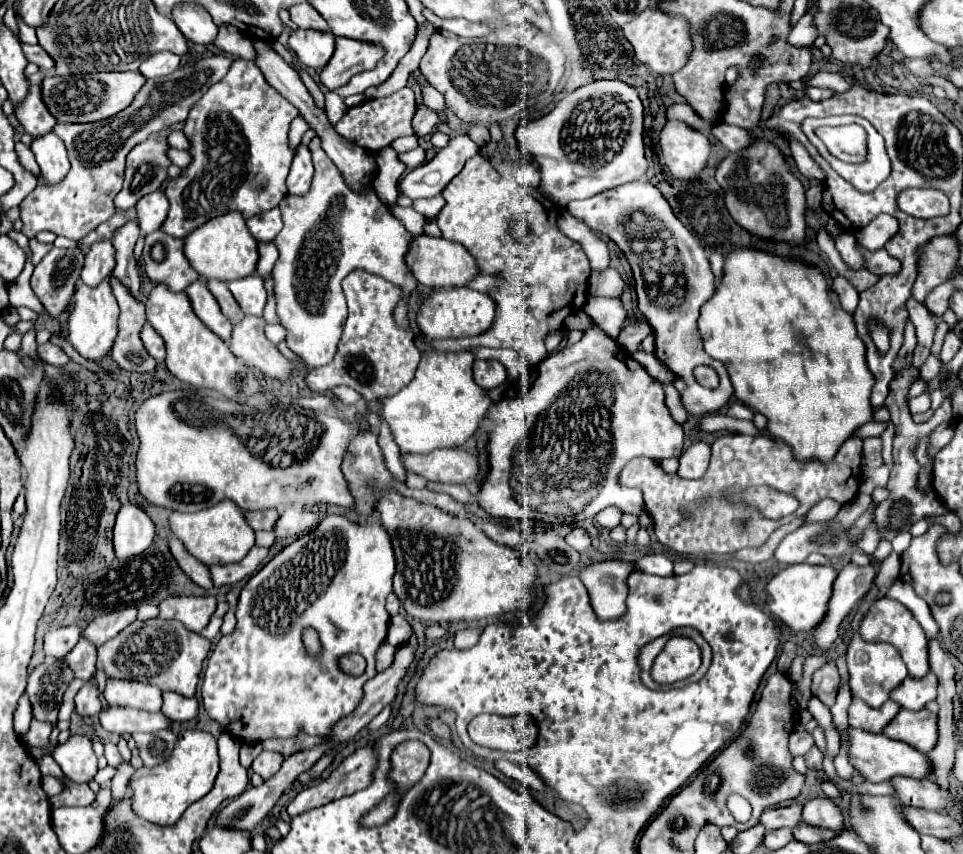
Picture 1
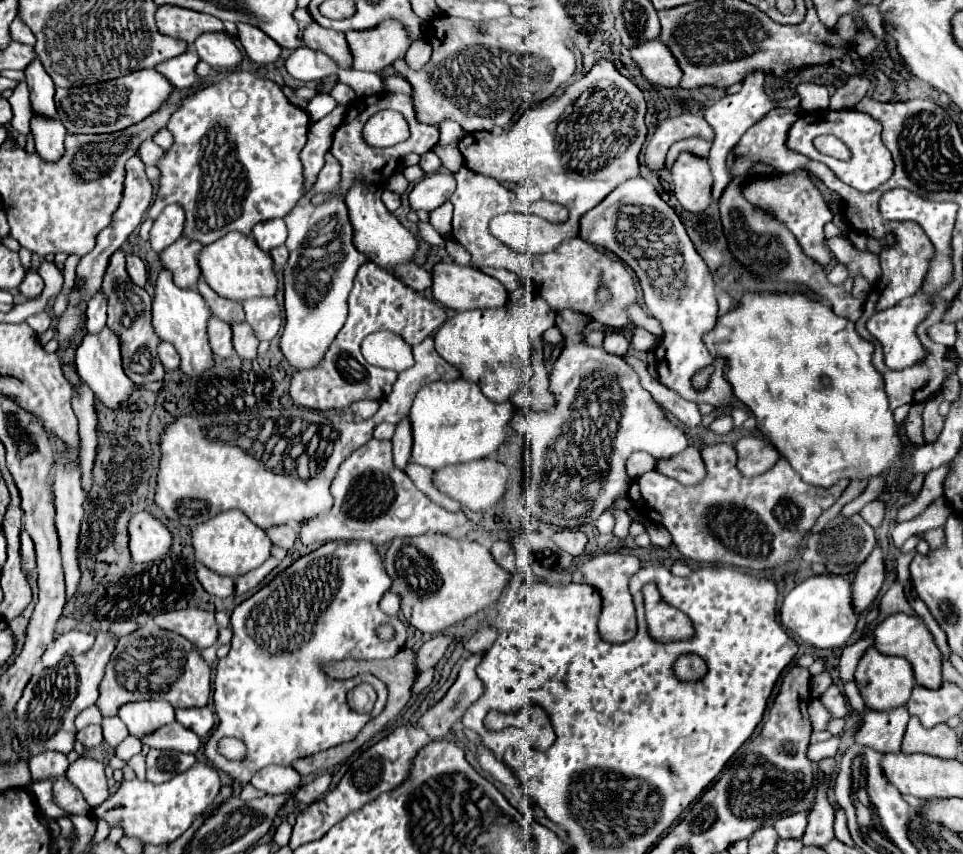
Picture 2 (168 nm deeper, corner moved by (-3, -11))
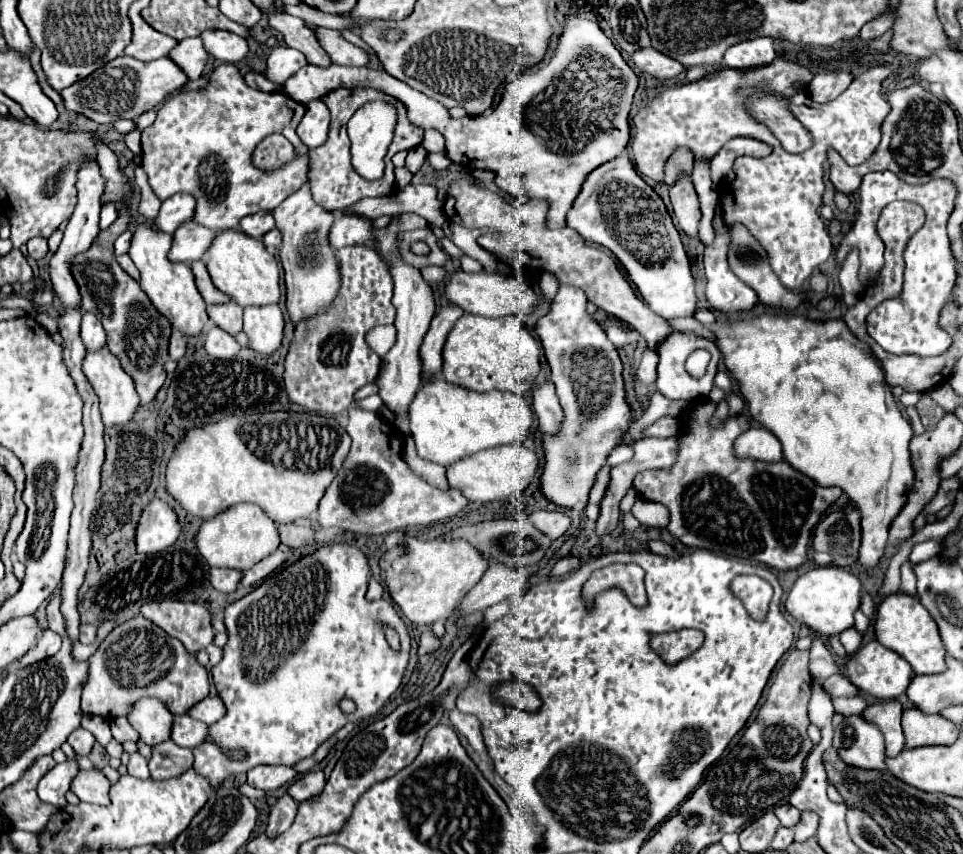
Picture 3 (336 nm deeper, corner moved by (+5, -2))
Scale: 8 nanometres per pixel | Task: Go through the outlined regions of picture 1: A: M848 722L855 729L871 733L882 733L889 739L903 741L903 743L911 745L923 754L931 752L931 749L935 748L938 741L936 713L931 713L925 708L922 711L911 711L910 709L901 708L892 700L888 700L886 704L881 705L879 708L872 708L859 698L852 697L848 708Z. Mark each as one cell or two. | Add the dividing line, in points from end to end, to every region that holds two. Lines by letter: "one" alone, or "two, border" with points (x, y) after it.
A: two, border (902, 708), (881, 730), (882, 732)

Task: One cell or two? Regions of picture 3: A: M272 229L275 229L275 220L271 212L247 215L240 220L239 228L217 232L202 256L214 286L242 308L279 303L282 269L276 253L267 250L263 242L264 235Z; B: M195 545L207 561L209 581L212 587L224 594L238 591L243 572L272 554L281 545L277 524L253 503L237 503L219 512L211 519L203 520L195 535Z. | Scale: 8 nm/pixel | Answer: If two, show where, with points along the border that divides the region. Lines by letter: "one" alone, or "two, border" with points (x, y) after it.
A: two, border (238, 229), (241, 229), (253, 238), (262, 240)
B: two, border (211, 567), (231, 567), (242, 572)

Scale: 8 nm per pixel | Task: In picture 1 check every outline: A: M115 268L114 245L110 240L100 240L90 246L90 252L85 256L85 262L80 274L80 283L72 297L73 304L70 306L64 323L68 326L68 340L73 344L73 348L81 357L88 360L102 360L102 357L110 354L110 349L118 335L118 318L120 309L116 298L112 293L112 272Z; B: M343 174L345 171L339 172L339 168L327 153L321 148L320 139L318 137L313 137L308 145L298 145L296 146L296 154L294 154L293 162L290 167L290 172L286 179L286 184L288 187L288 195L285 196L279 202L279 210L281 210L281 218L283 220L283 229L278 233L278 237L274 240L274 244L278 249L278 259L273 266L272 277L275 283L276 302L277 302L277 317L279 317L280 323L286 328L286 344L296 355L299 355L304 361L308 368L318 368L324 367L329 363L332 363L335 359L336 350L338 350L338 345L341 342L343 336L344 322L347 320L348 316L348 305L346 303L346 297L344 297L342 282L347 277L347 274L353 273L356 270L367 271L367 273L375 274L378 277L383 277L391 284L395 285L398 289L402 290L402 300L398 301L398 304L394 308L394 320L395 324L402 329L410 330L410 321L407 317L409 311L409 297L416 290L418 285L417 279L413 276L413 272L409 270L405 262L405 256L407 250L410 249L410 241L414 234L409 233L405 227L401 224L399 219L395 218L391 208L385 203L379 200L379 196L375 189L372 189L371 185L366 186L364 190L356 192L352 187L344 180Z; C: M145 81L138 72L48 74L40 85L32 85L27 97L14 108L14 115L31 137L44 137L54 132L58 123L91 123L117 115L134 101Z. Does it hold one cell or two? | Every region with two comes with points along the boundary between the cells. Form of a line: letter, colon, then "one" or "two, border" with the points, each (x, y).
A: two, border (111, 276), (108, 275), (93, 287), (80, 283)
B: two, border (307, 145), (313, 166), (310, 188), (304, 196), (288, 194)
C: two, border (40, 85), (41, 100), (48, 112), (58, 122)

